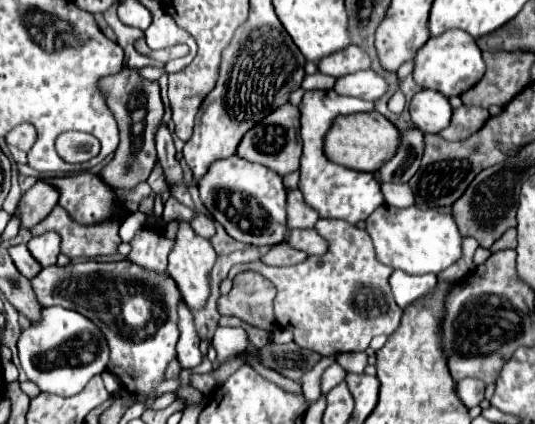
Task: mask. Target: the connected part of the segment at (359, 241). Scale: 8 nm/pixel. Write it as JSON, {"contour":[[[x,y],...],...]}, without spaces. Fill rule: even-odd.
{"contour":[[[319,219],[315,229],[329,241],[329,249],[321,257],[307,257],[299,265],[291,267],[271,267],[261,261],[233,265],[229,271],[229,279],[233,279],[241,271],[257,271],[267,277],[277,287],[275,297],[275,319],[283,329],[289,329],[295,335],[295,343],[303,349],[311,349],[319,355],[337,355],[347,351],[365,351],[369,341],[375,335],[391,335],[403,317],[403,309],[397,307],[391,289],[389,289],[389,275],[393,267],[387,267],[375,259],[373,243],[367,231],[349,225],[347,221],[339,219]]]}

